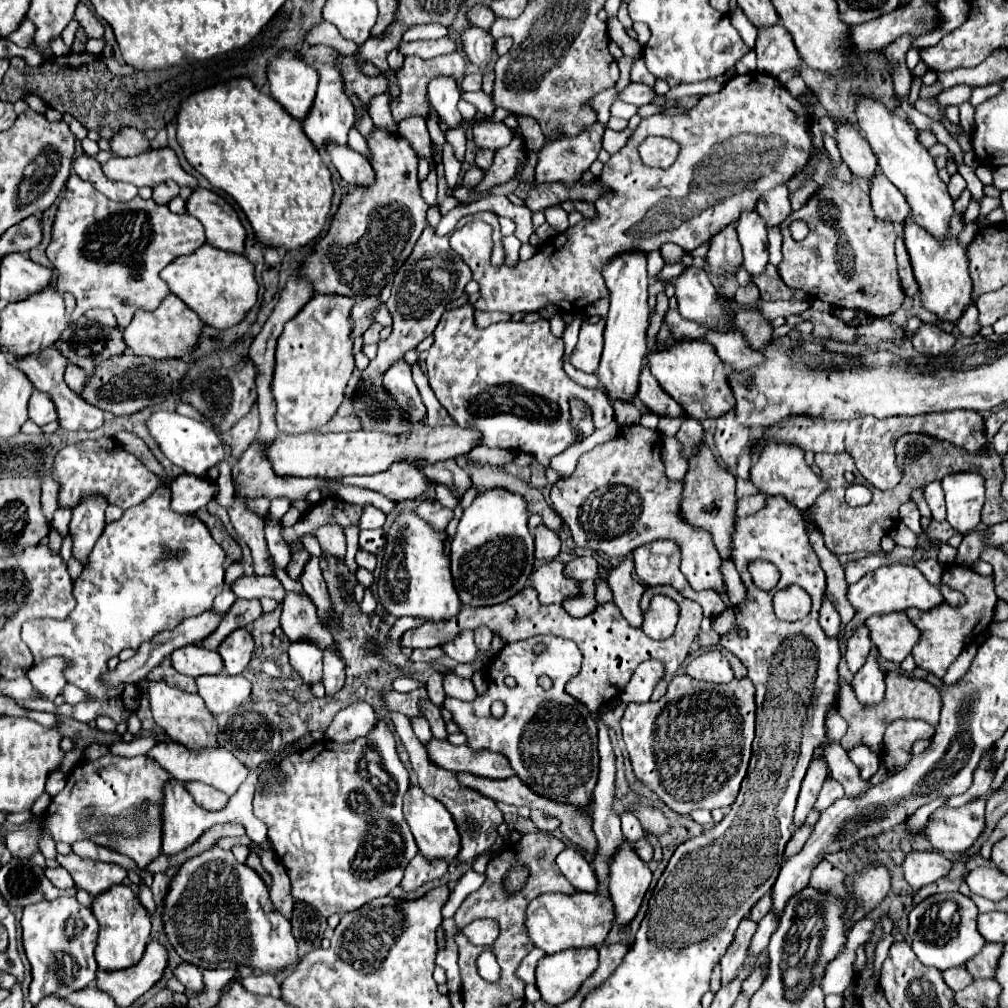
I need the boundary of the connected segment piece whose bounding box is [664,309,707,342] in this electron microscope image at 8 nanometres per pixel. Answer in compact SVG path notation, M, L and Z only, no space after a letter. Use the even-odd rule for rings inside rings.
M670 309L667 312L664 322L671 326L673 337L679 342L683 338L689 338L689 340L705 340L703 334L707 334L707 330L703 330L703 326L695 326L694 321L683 318L675 310Z

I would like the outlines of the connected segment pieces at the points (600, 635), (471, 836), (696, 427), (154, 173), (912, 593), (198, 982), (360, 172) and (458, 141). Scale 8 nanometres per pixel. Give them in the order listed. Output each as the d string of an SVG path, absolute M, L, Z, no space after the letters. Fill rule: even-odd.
M529 586L529 588L521 590L519 594L515 594L513 598L509 598L507 602L503 602L499 606L481 606L481 608L463 606L461 612L455 618L449 618L447 622L425 622L419 628L407 630L401 636L399 646L433 648L433 646L441 646L441 644L453 640L459 634L459 630L465 630L465 628L475 630L479 626L489 626L493 632L499 632L505 638L505 642L525 640L525 638L531 638L535 634L555 634L555 636L561 636L561 638L569 638L583 652L583 664L581 664L581 672L567 682L565 690L595 714L601 704L609 704L611 700L619 698L617 694L621 694L621 690L625 688L625 684L633 676L635 668L641 662L651 660L651 658L657 658L657 660L661 660L665 664L665 676L655 686L655 692L651 696L651 700L659 700L667 692L669 680L677 674L679 664L687 658L689 646L695 640L695 636L699 632L701 618L703 618L701 606L697 602L693 602L693 600L683 598L671 586L655 586L655 588L647 586L647 592L641 598L641 610L649 608L649 602L651 602L651 598L655 594L665 594L665 596L673 598L679 604L679 622L677 622L675 634L671 638L667 638L667 640L653 640L653 638L645 636L645 632L641 628L631 628L627 624L627 620L621 618L621 612L613 602L599 604L585 618L575 618L575 616L569 616L563 610L561 604L549 604L549 606L539 604L535 588Z
M391 712L391 722L401 738L401 742L405 744L409 756L411 756L411 766L417 774L419 786L423 788L425 794L435 796L453 816L453 820L457 822L457 830L461 834L461 852L459 852L459 860L467 860L471 862L475 856L489 852L497 840L497 826L503 822L503 812L497 808L497 804L485 796L481 796L479 792L471 790L471 788L463 788L457 780L455 780L455 772L451 770L441 770L439 766L431 764L427 758L427 752L423 748L423 744L419 742L419 738L415 738L415 732L411 728L411 722L405 714L399 712Z
M685 418L683 424L681 424L681 428L679 428L679 432L677 432L677 440L683 444L683 456L689 458L695 452L691 448L699 446L703 442L703 438L705 438L705 432L703 432L701 424L697 420Z
M171 148L149 150L133 158L121 158L113 154L113 158L103 164L103 174L109 180L131 182L139 188L141 186L155 188L159 182L165 180L173 180L181 188L183 186L189 186L193 190L198 188L197 180L183 170L177 154Z
M892 564L881 566L875 570L874 574L863 576L857 584L849 586L849 600L853 604L855 618L845 626L845 636L843 636L843 644L849 640L849 634L853 632L853 628L857 624L861 624L863 620L867 620L871 614L889 614L889 612L903 612L907 608L919 608L919 610L931 610L937 604L943 602L943 596L939 592L939 588L931 582L927 582L927 578L915 568L915 566L907 566L907 564ZM892 565L895 565L895 582L892 578Z
M181 962L181 964L173 970L173 974L175 974L175 978L177 978L185 988L199 990L199 988L203 986L203 976L201 976L201 972L199 972L195 966L187 964L187 962Z
M327 142L325 152L349 186L369 186L375 180L375 172L369 160L349 146L335 146L335 142Z
M463 122L459 128L449 128L445 132L445 138L451 142L451 146L455 148L455 154L459 160L463 160L463 154L465 154L465 133L466 130L473 127L476 122Z

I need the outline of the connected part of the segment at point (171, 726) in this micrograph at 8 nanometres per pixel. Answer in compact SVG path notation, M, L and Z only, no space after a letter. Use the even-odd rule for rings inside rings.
M149 682L149 698L151 698L151 712L153 712L155 724L161 726L171 740L183 744L189 750L219 748L219 742L217 742L219 728L217 728L215 716L207 710L207 706L203 706L203 700L199 698L199 694L181 692L179 688L167 686L165 682Z

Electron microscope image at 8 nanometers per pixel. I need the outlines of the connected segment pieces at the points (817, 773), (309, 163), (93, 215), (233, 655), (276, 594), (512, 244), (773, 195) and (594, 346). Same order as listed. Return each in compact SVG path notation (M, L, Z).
M813 758L811 760L811 766L805 774L805 780L801 784L801 792L799 792L799 798L797 798L797 808L795 808L795 830L799 830L803 824L805 824L805 818L807 814L811 812L813 804L815 804L815 798L823 786L827 778L827 764L819 758Z
M239 78L229 84L217 84L183 100L177 114L177 142L187 162L215 188L223 188L243 208L261 244L295 250L315 240L323 230L333 196L331 172L319 150L315 150L303 134L303 124L291 118L279 102L263 94L251 80Z
M73 174L67 180L63 200L59 202L51 228L51 242L45 254L55 266L57 290L71 292L77 298L77 308L73 312L75 316L81 316L91 308L107 308L113 310L117 326L125 328L131 322L135 310L157 310L159 302L163 302L163 298L171 292L161 280L159 272L171 264L171 260L193 254L205 242L207 238L203 234L203 226L191 214L173 214L167 206L155 204L153 200L143 200L141 196L133 198L131 202L113 202L97 192L89 182Z
M239 628L221 642L217 652L225 662L225 674L241 674L253 654L253 636L247 628Z
M241 576L231 584L231 592L237 598L273 598L277 602L283 602L285 590L281 582L275 576Z
M503 238L503 246L505 246L505 252L507 252L507 260L505 264L515 264L519 260L519 248L521 248L521 242L517 238Z
M783 184L783 186L775 186L775 188L767 190L767 194L763 194L763 198L759 198L757 210L765 218L767 226L779 226L789 216L791 204L789 204L787 196L789 196L789 188L787 188L787 184Z
M585 320L579 332L577 348L569 358L571 364L583 372L593 374L599 366L601 350L603 350L603 320L599 320L597 324L589 324Z

